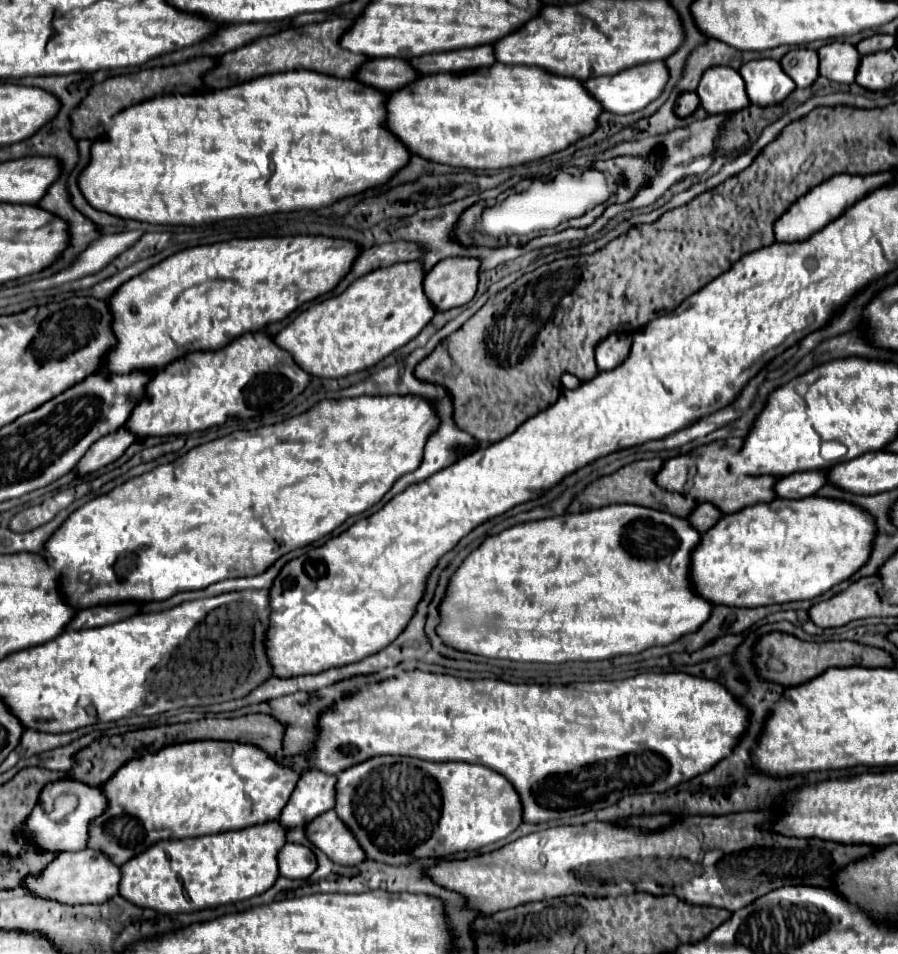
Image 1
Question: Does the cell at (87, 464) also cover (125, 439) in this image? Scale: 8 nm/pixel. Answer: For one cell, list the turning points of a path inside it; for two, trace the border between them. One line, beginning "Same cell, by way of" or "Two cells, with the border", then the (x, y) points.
Same cell, by way of (96, 454)

